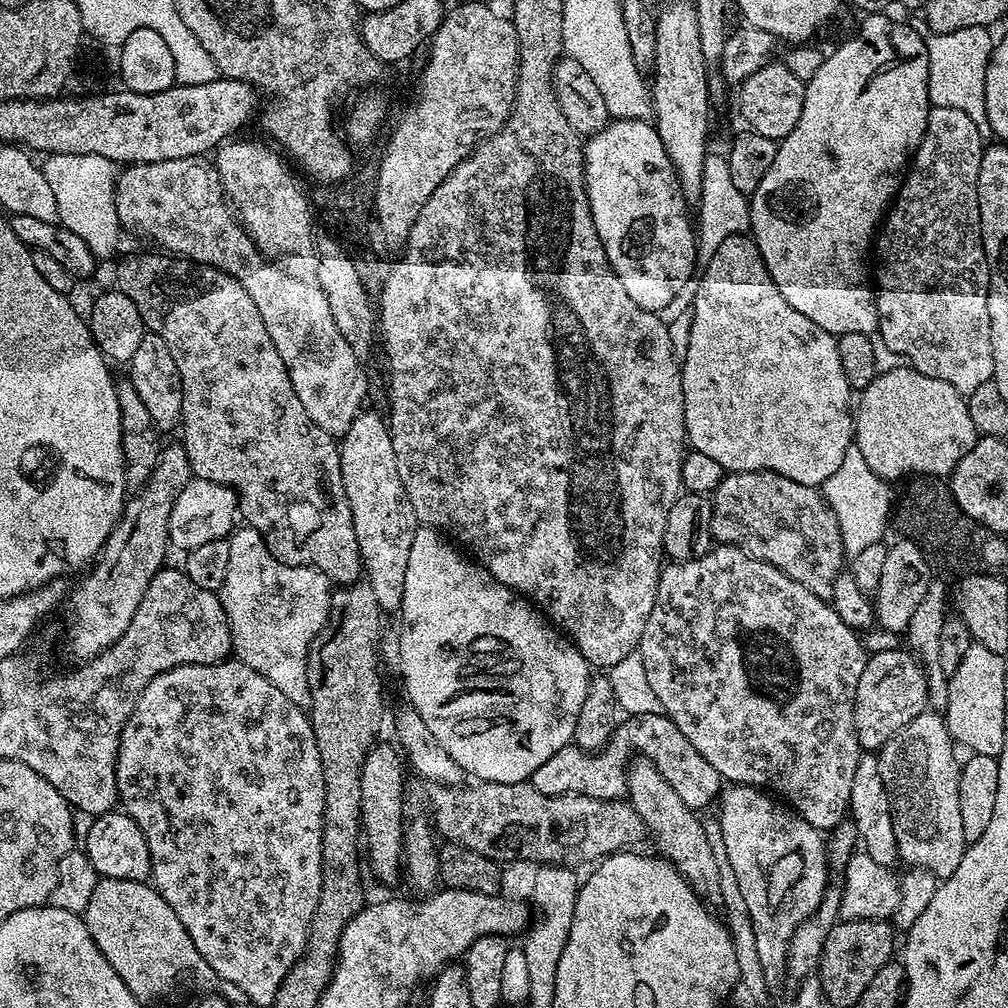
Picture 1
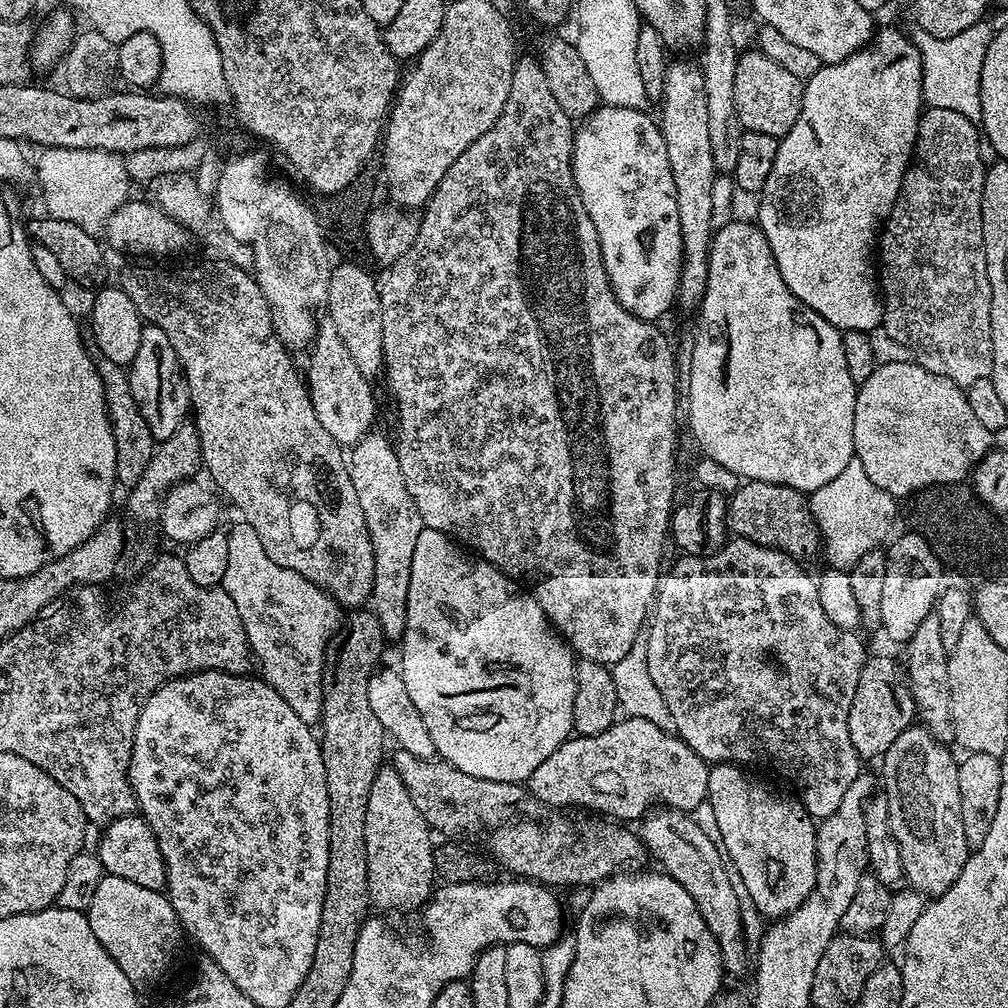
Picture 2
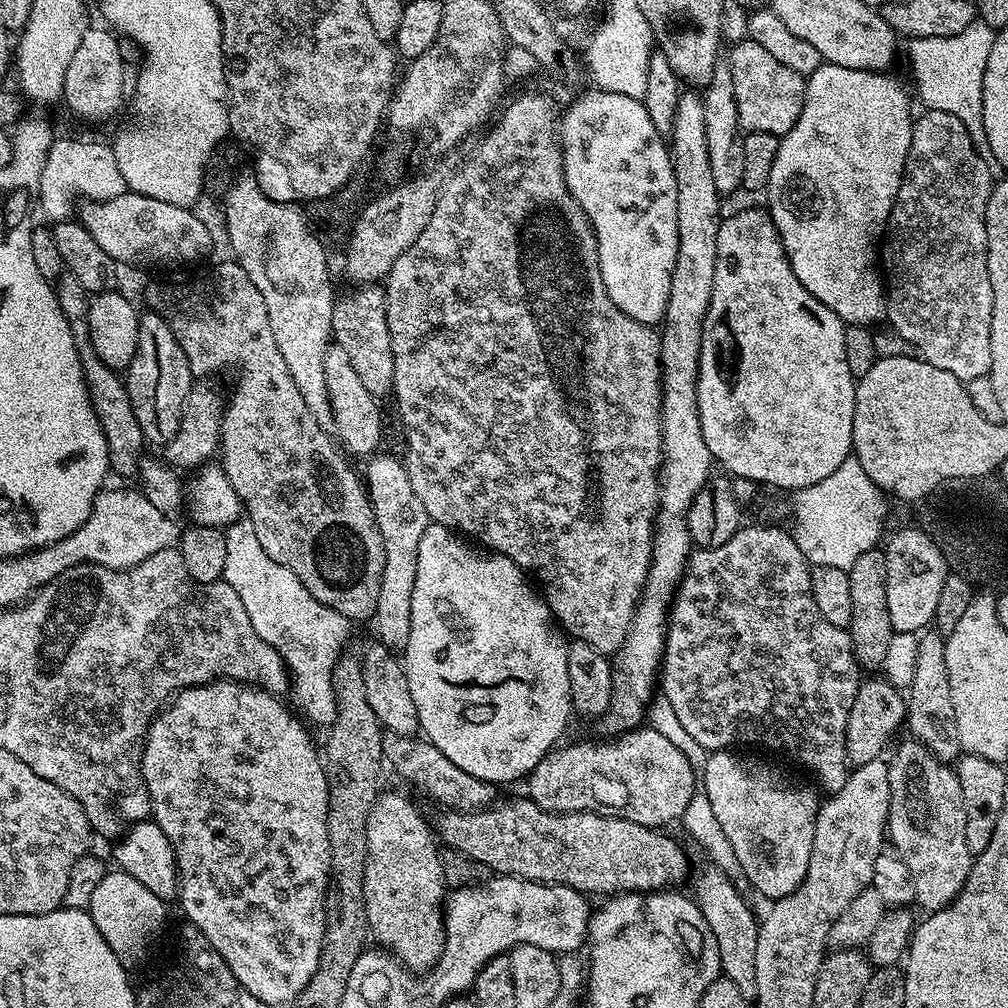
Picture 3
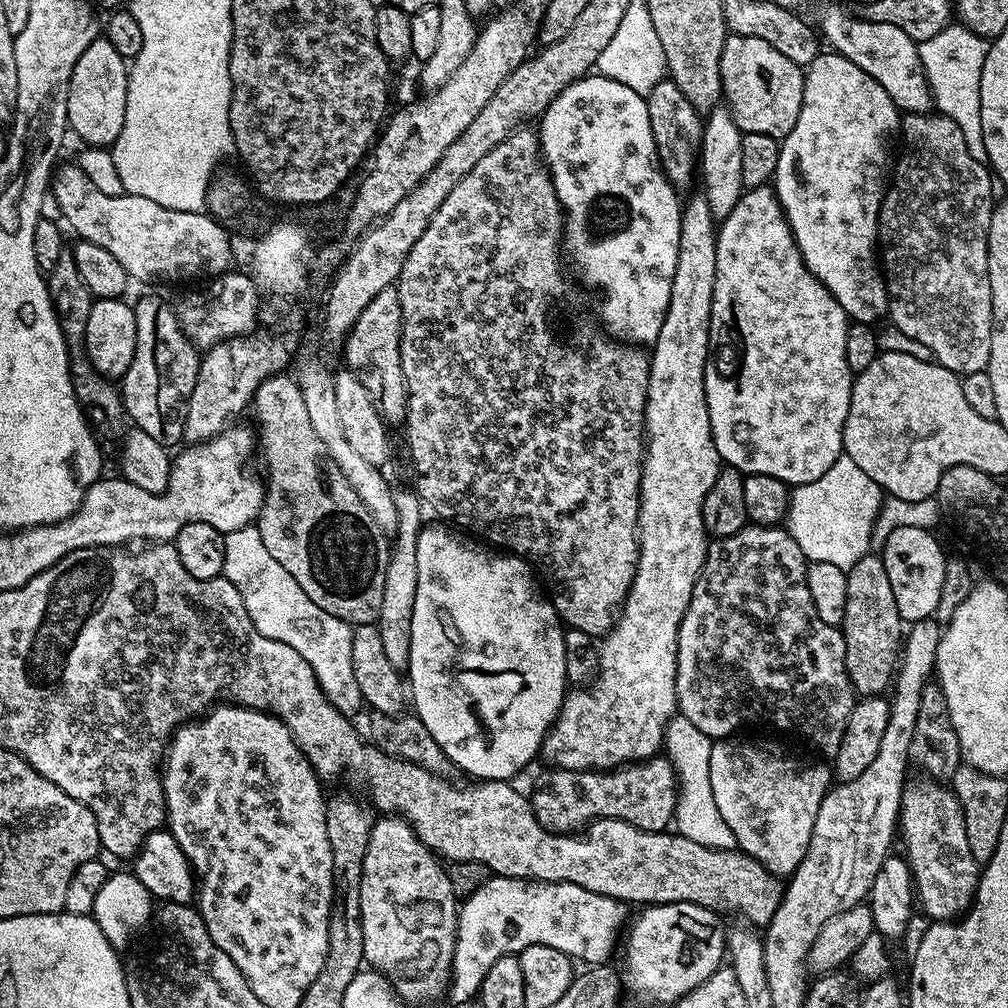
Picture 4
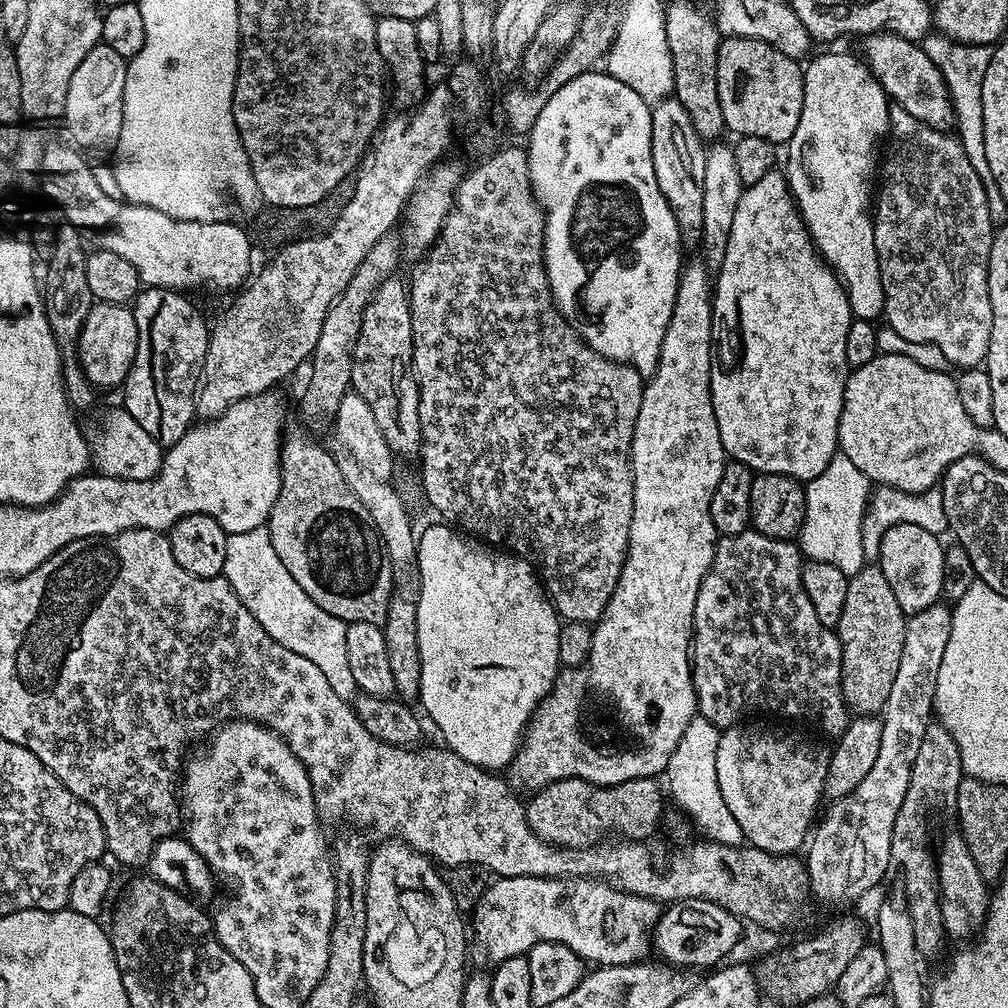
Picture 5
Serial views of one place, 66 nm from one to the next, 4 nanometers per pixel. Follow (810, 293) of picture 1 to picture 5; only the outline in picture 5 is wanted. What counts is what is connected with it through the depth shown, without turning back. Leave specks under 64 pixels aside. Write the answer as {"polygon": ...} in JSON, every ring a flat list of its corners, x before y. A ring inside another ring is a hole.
{"polygon":[[828,52,825,56,814,56,807,61,808,68,806,64,803,69,802,118,798,118,798,130,794,130,794,134,788,139,788,157,785,160,783,157,782,171,784,179,788,181,792,199,796,202,796,209,800,211,800,217,808,230,808,236,812,239,816,251,820,253,821,260,840,279,853,317,876,322,884,315,884,291,882,274,878,270,878,254,874,246,874,212,870,205,874,200,873,180,878,172,876,143,888,136,890,101,883,86,873,78,863,59,856,57,855,60,844,52]]}

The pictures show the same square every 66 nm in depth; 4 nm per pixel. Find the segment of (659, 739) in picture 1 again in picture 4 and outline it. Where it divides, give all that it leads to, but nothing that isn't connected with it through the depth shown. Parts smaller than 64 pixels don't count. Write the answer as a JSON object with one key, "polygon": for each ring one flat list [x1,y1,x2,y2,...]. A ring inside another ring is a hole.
{"polygon":[[657,754,649,758,625,764,615,770,566,770,553,767,552,772,540,776,540,785,536,793,531,793,530,803,538,822,552,832,575,833,592,823,593,820,625,820,647,832,665,831,673,823,676,815,676,771,667,755]]}

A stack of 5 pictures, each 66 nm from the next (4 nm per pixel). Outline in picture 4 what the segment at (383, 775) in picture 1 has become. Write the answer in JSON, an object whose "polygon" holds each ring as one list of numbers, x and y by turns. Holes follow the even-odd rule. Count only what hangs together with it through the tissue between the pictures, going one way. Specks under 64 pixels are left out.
{"polygon":[[388,814,377,819,372,828,370,842,366,846,366,858,362,862,362,890,360,891,360,905,362,906,362,942,364,943,364,964,369,969,381,972,392,984,396,995,404,1001,405,1005,432,1004,439,996,443,997,446,985,452,979,452,959,454,958,454,946,456,945,456,914,458,911,458,897,454,886,450,886,445,865,438,859,436,853,431,852,427,846,416,836,416,831,411,824,403,818]]}

